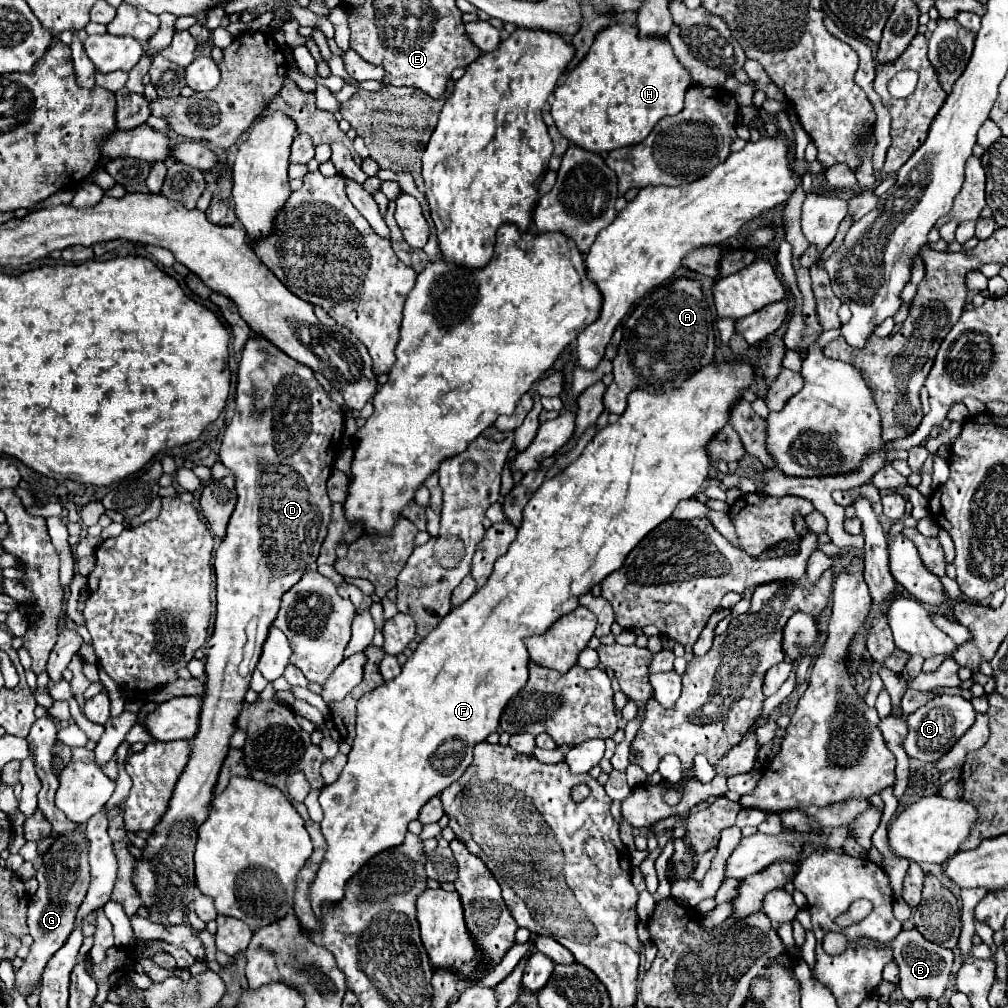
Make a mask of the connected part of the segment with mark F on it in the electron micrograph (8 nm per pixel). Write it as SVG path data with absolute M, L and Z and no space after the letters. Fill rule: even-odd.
M727 357L727 363L721 365L719 369L715 369L713 365L709 367L703 367L699 373L695 373L691 379L687 379L679 389L671 391L671 393L663 393L659 397L655 395L649 395L647 391L633 391L629 395L629 403L627 403L627 409L625 413L617 419L617 423L613 425L607 425L603 431L599 431L593 441L583 449L583 453L579 455L577 461L573 461L565 471L557 473L553 479L545 481L535 493L533 497L529 499L525 511L523 511L523 523L519 527L519 533L517 533L517 539L509 545L509 551L497 559L495 563L495 569L489 577L489 581L479 589L475 591L475 595L471 595L463 605L459 607L453 607L449 611L449 615L443 617L443 621L439 623L439 627L435 631L431 631L421 643L419 647L415 649L415 653L407 659L407 663L403 665L401 669L401 675L395 677L393 681L389 683L383 683L381 687L373 689L371 693L367 693L365 697L359 699L357 703L357 737L355 737L355 743L353 743L353 749L351 753L347 755L349 761L347 765L343 767L343 773L341 777L333 783L333 785L325 785L321 795L319 795L319 803L323 807L323 821L321 821L321 831L327 839L327 853L325 853L325 859L321 863L321 869L317 873L317 879L311 883L311 889L309 889L309 899L313 903L313 911L317 911L321 907L321 903L329 901L329 903L335 903L335 901L341 901L343 899L343 893L345 893L345 883L359 871L359 867L363 863L367 863L375 853L383 851L383 849L389 849L389 847L395 847L395 845L401 845L403 839L405 839L405 833L407 833L407 825L419 817L419 809L433 797L433 795L439 795L443 789L447 789L453 781L457 781L465 769L471 765L473 761L473 747L481 741L487 741L487 737L497 731L499 727L499 719L501 719L501 713L503 713L503 707L507 705L507 701L521 691L521 687L525 687L527 683L527 661L529 661L529 653L523 645L523 639L531 637L531 635L543 635L549 631L549 627L559 621L563 615L575 611L579 607L579 597L589 593L593 585L599 585L609 573L615 573L625 557L629 555L629 551L651 531L655 529L659 523L663 523L665 519L671 517L675 505L681 501L681 499L691 499L697 495L697 491L701 489L701 483L703 479L707 477L709 473L709 457L705 453L705 445L707 441L727 423L727 415L729 415L729 409L731 405L741 397L741 391L747 389L753 381L753 369L749 365L747 359L735 359L735 357ZM335 797L341 797L341 801L337 803Z

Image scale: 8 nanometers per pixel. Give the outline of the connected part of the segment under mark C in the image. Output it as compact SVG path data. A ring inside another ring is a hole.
M941 695L941 697L935 697L933 701L929 701L927 705L923 705L921 709L917 709L915 713L911 713L907 717L907 723L909 723L909 735L903 743L907 755L915 757L915 759L921 759L921 761L935 763L975 723L975 709L973 709L971 701L967 701L965 697Z

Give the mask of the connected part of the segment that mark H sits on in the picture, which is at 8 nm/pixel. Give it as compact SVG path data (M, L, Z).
M613 23L595 35L595 41L583 61L567 75L565 83L555 89L551 115L559 133L573 145L589 149L593 153L613 151L641 143L661 117L679 113L683 109L683 95L689 85L691 77L673 55L669 41L663 41L659 37L639 39L637 27L631 27L627 23Z

